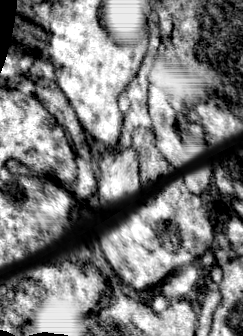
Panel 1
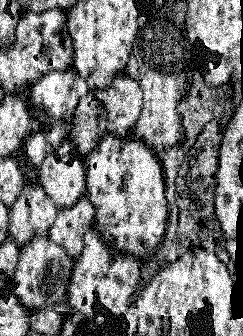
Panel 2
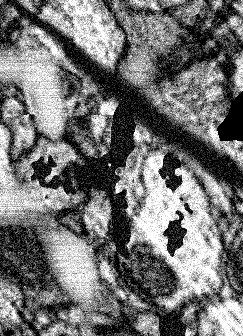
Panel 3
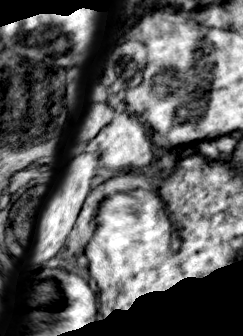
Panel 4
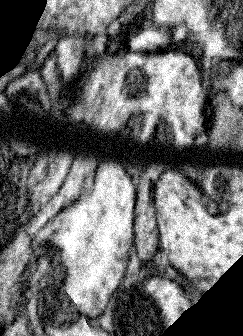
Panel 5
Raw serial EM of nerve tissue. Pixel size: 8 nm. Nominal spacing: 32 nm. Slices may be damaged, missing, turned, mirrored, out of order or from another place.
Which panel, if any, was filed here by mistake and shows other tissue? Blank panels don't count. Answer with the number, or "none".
2

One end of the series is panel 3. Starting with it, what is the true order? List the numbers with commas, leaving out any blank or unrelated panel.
3, 4, 5, 1

